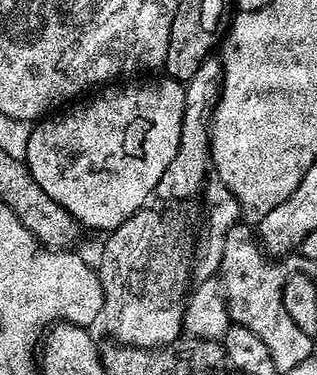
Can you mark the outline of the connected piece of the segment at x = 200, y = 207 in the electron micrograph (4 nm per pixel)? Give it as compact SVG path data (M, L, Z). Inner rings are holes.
M209 57L206 61L202 61L202 65L198 68L198 73L194 73L194 77L186 84L184 96L186 97L186 105L184 106L184 116L182 117L182 137L178 145L178 153L174 153L174 161L170 161L170 165L166 169L166 173L162 173L162 181L158 181L158 185L154 189L151 202L135 211L121 227L116 228L107 236L108 239L104 243L104 252L100 255L100 263L98 262L98 274L102 281L102 293L104 294L104 314L102 316L102 324L109 331L111 338L117 343L122 343L126 347L164 347L167 343L175 343L181 338L184 331L184 314L188 305L188 299L209 279L213 278L219 272L220 262L224 256L224 238L228 236L229 231L241 222L242 212L240 210L240 202L234 197L234 193L230 193L230 189L222 181L222 177L218 177L216 166L212 160L212 111L218 105L220 100L220 82L224 79L224 67L220 64L219 58Z

